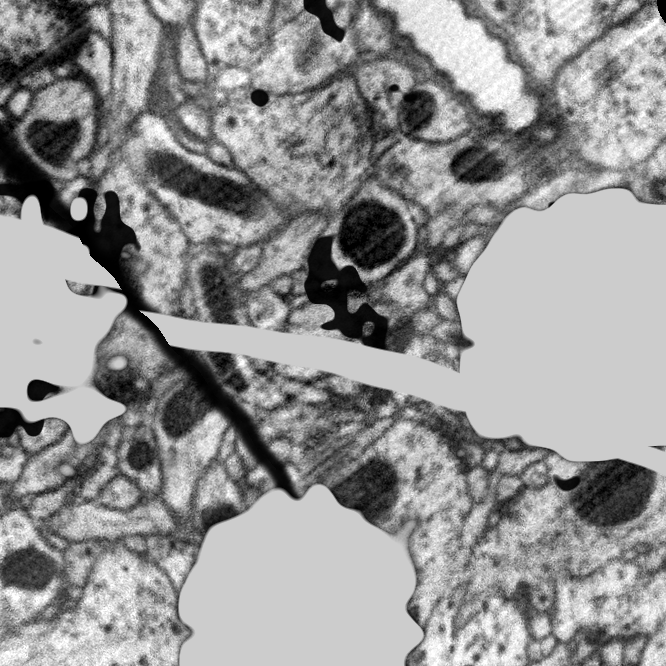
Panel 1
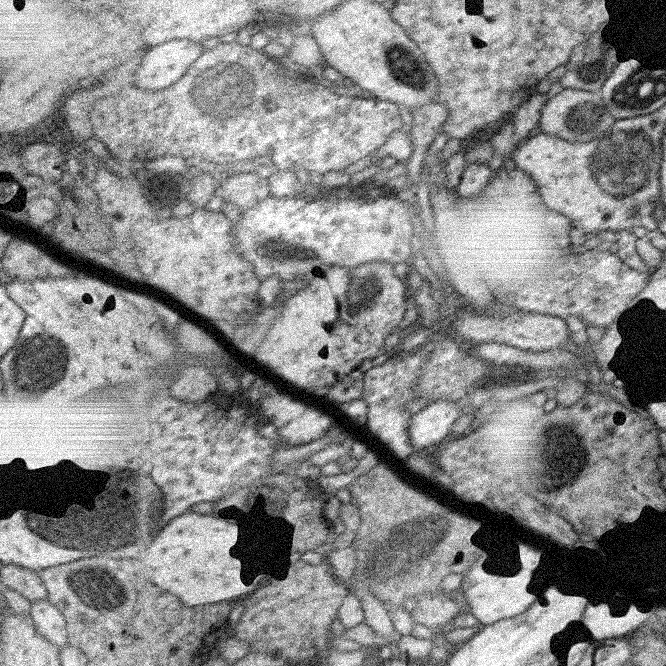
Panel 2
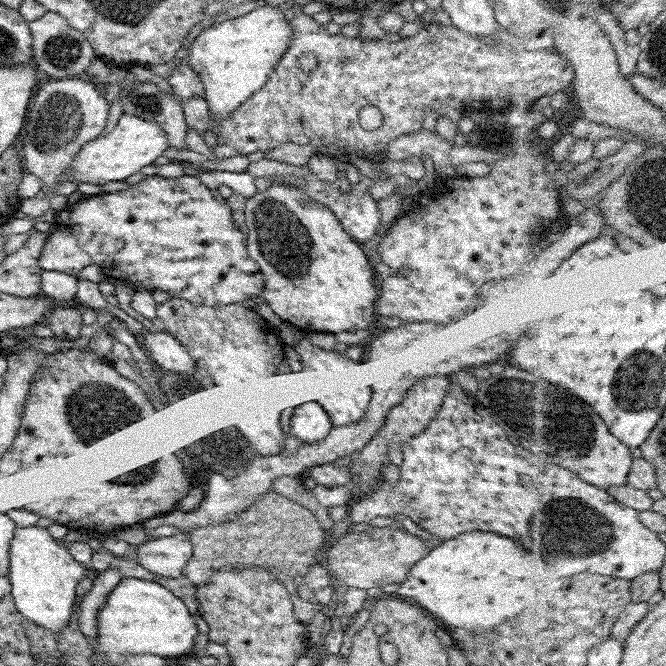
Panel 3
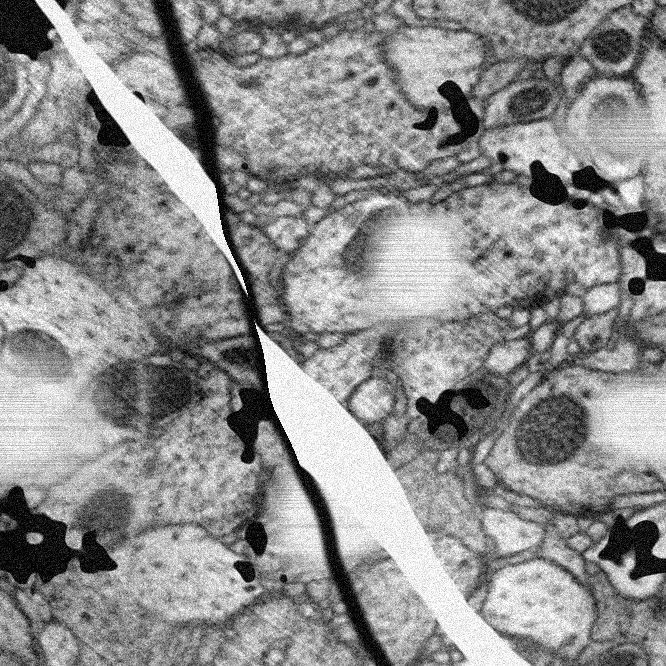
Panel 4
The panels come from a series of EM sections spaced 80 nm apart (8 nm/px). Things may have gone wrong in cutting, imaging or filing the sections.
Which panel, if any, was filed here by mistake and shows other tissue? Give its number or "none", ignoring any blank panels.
1

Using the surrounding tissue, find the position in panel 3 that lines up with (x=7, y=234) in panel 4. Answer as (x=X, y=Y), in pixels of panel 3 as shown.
(x=642, y=208)

